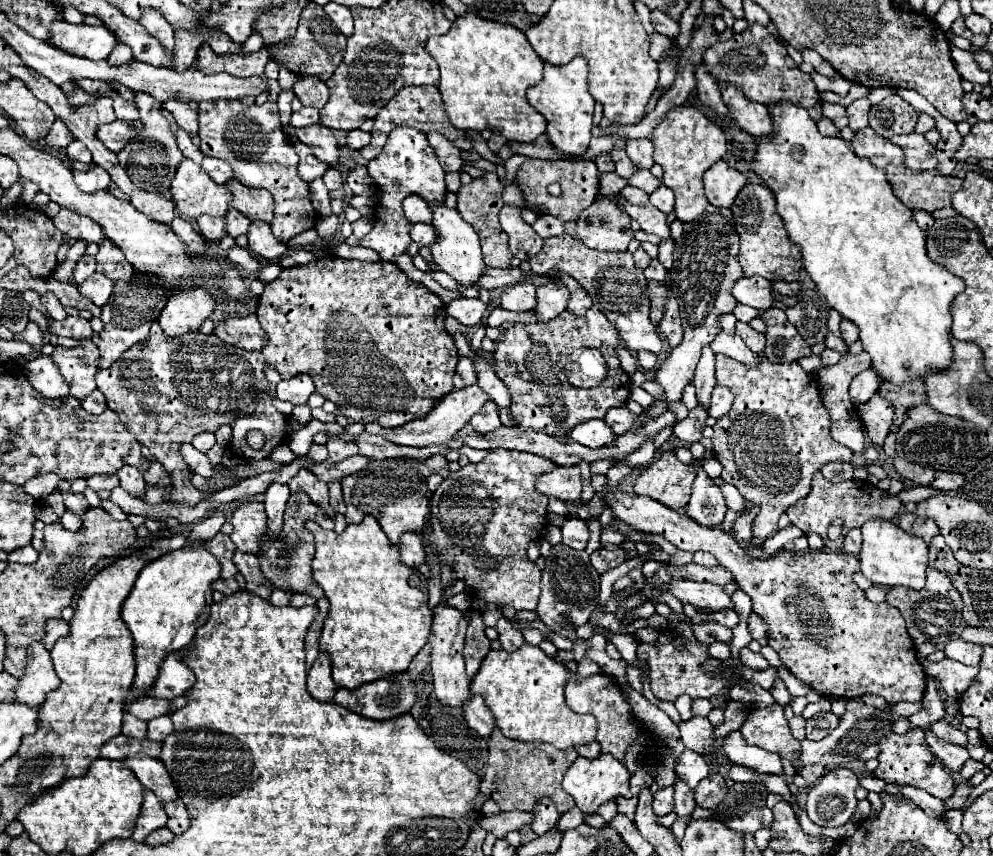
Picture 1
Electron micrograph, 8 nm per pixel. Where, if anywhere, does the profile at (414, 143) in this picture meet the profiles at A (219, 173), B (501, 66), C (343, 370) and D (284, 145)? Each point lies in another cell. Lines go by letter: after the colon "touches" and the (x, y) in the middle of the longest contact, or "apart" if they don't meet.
A: apart
B: apart
C: touches (387, 261)
D: apart

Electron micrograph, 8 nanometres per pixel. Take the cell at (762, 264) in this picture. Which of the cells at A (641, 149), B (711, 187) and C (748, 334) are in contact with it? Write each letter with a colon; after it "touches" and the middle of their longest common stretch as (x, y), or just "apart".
A: apart
B: touches (737, 194)
C: apart

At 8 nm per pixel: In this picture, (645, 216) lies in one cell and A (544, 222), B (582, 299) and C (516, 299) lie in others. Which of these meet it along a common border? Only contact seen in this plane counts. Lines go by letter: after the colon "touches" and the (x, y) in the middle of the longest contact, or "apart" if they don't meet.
A: apart
B: apart
C: apart

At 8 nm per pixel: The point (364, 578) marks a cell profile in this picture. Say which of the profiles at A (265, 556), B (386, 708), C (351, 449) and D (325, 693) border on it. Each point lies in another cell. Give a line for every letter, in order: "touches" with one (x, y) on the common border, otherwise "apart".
A: touches (314, 550)
B: touches (371, 681)
C: apart
D: touches (331, 667)

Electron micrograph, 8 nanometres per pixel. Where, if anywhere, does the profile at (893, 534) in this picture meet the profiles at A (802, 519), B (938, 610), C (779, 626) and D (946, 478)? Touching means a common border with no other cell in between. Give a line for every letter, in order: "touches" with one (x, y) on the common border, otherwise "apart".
A: touches (875, 518)
B: touches (912, 587)
C: touches (859, 561)
D: apart

